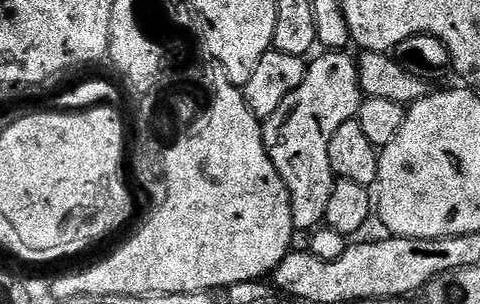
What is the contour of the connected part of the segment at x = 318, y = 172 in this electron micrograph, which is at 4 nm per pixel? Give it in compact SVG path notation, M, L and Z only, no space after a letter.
M325 51L320 55L322 57L314 56L308 62L309 73L303 79L303 83L299 83L299 87L295 87L295 91L291 91L291 95L287 95L283 103L279 103L279 111L275 111L275 115L271 115L263 122L265 150L289 192L293 228L310 231L324 222L327 202L331 199L331 191L335 184L331 171L331 155L327 155L331 135L335 135L335 131L339 131L343 123L356 118L363 100L356 60L352 56L349 58L350 54L345 51Z

